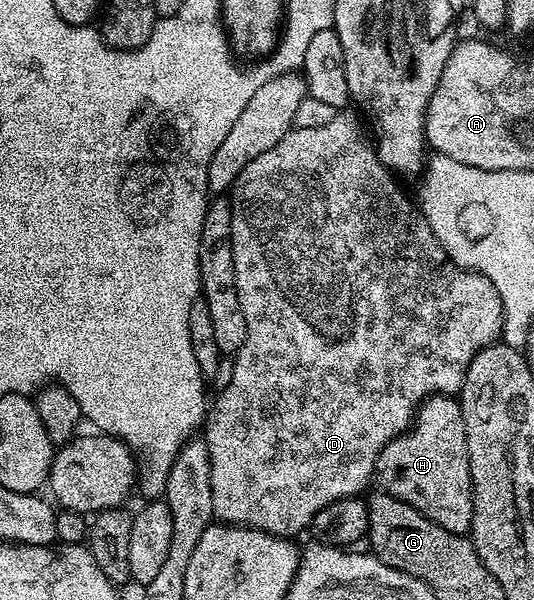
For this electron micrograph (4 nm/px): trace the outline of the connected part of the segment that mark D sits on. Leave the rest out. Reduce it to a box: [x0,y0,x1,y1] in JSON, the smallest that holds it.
[203,112,505,539]

